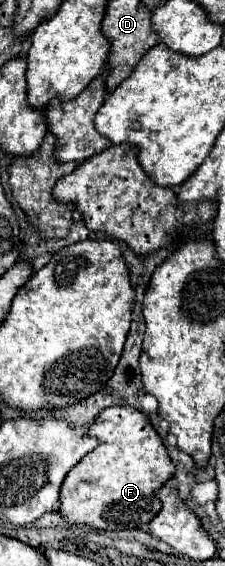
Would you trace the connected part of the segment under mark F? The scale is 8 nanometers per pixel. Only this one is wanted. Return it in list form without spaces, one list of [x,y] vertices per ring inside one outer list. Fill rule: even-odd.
[[[109,406],[87,432],[99,438],[99,446],[67,474],[59,508],[63,518],[69,524],[87,524],[97,530],[127,530],[149,524],[161,510],[157,490],[175,474],[169,452],[149,418],[133,406]]]

